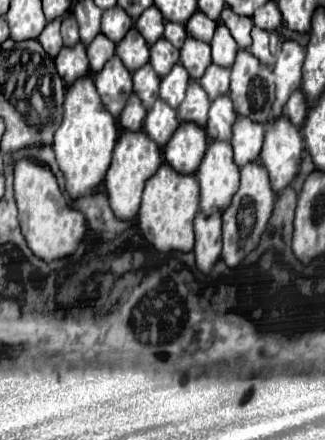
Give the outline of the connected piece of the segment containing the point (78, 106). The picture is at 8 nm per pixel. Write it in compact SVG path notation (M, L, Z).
M85 75L81 81L75 81L67 87L65 105L63 105L63 121L55 131L53 151L57 155L57 165L65 175L67 191L71 197L79 197L95 191L105 179L107 167L111 163L111 151L117 141L117 121L115 117L101 105L97 97L97 89L93 85L93 77Z

